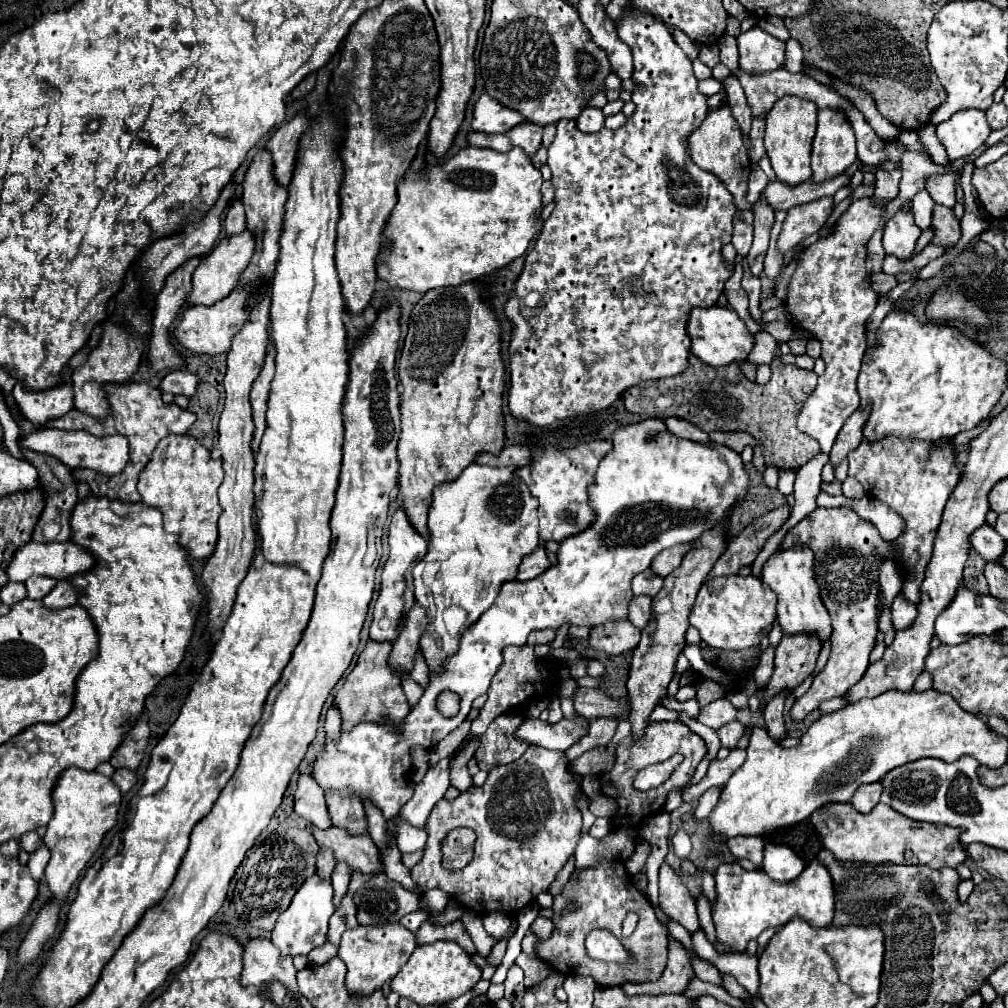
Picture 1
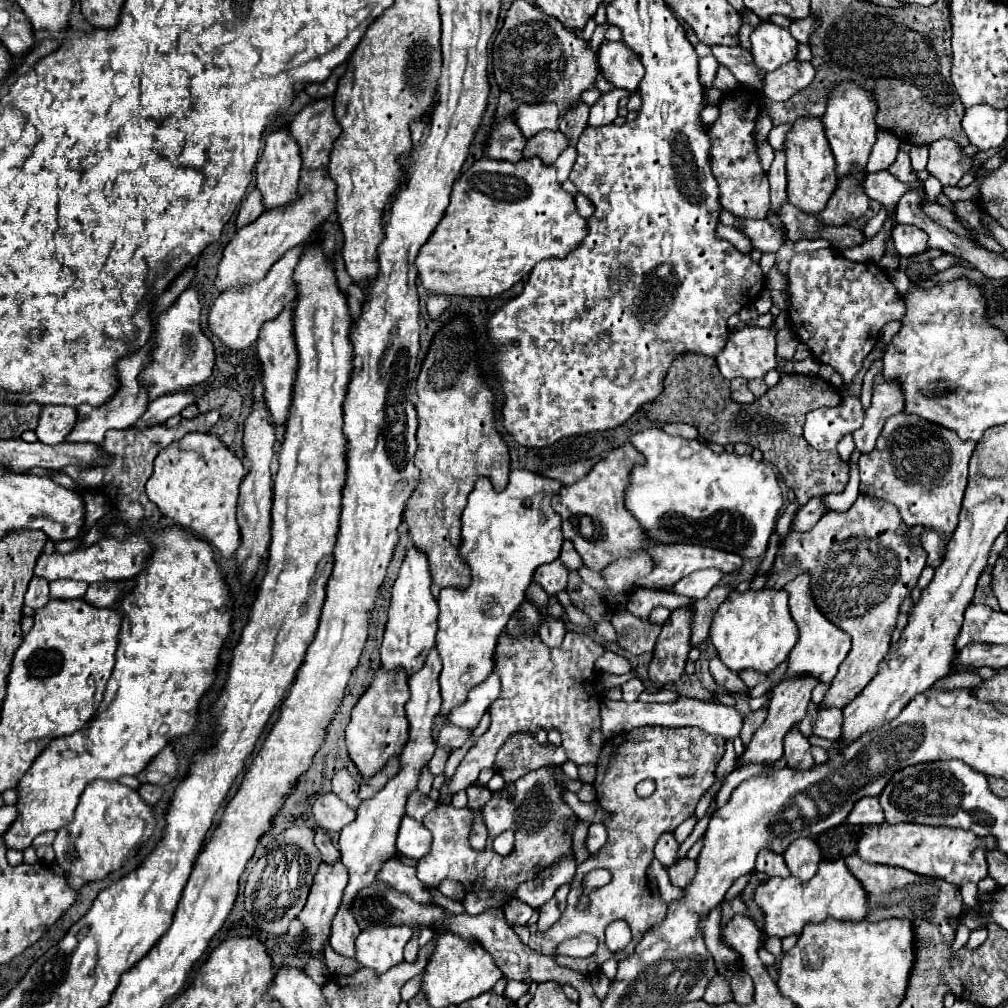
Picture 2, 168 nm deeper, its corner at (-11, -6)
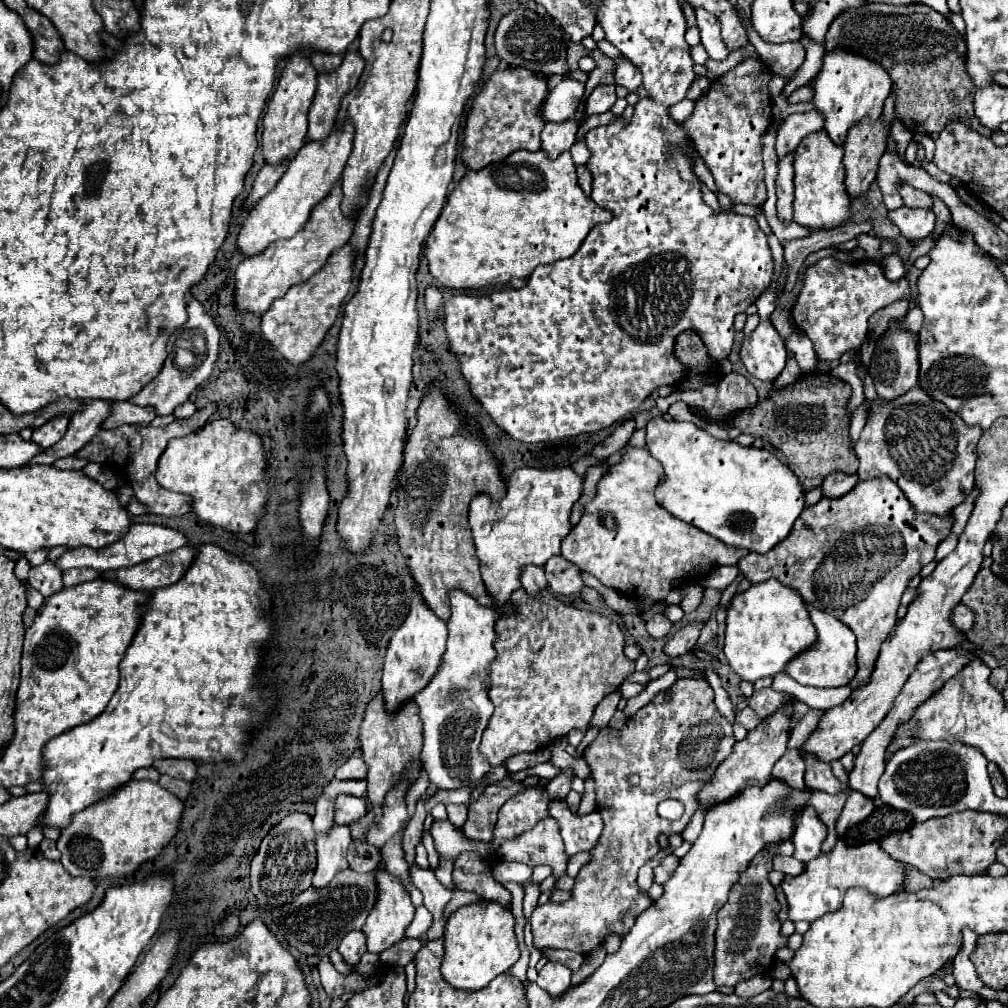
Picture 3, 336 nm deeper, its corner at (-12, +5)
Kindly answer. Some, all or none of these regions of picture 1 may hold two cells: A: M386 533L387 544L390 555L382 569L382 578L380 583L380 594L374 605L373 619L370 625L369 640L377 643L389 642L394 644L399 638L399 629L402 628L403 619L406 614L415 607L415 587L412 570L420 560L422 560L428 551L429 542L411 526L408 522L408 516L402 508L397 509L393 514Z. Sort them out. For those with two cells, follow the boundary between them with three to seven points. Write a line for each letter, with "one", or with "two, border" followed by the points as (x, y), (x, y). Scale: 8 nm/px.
A: one

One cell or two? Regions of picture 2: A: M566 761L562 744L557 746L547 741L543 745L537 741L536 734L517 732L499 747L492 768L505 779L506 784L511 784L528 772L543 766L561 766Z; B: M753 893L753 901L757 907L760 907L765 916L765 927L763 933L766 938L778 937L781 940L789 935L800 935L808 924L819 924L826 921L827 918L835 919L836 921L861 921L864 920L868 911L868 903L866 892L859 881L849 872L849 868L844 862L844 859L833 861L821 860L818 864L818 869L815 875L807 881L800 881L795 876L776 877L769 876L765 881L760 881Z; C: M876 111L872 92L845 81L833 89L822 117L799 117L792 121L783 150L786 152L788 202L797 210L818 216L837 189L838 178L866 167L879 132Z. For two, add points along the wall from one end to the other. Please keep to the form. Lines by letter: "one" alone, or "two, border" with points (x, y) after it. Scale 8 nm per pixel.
A: one
B: one
C: two, border (820, 118), (827, 144), (834, 158), (837, 178)

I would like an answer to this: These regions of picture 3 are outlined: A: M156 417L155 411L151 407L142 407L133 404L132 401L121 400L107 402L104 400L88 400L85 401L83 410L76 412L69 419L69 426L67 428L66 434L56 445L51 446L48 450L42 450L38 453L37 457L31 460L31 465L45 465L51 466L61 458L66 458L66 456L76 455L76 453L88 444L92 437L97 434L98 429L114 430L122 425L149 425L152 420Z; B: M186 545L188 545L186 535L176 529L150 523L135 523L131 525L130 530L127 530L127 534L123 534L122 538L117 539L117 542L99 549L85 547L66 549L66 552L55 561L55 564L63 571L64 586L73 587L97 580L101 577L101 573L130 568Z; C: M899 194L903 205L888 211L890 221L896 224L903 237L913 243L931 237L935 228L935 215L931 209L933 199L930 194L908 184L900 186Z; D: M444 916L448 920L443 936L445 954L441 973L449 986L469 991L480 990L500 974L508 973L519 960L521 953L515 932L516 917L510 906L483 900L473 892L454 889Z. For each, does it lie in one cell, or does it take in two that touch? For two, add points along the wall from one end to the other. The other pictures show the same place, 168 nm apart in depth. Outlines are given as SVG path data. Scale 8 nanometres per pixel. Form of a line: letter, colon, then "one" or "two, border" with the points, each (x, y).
A: two, border (111, 402), (109, 404), (109, 413), (101, 422), (101, 428)
B: two, border (63, 571), (72, 567), (92, 567), (100, 573)
C: two, border (903, 205), (917, 207), (930, 209)
D: two, border (481, 899), (476, 899), (472, 903), (462, 905), (448, 917)

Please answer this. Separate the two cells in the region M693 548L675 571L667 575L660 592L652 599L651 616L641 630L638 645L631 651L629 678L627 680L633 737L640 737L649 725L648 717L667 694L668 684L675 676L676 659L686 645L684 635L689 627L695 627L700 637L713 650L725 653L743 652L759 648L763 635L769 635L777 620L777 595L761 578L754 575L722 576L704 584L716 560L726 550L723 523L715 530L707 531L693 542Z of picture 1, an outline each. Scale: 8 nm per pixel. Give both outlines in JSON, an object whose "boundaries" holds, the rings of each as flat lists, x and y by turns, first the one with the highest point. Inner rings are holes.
{"boundaries":[[[723,523,719,524,715,530,707,531,707,534,702,535,699,540,695,540,693,546,685,555,682,564,664,578,662,589,652,599,652,613,648,624,641,630,640,641,630,654,627,691,631,703,631,714,628,715,628,721,632,723,631,734,635,738,644,733,645,727,649,725,648,717,661,698,667,694,668,684,675,676,676,659,686,645,684,635,689,627,693,603,696,602,696,596,716,560,726,550]],[[740,574,731,576,722,576,714,578,703,584,703,587,696,596,696,602,693,603,689,616,689,625,695,627,700,633,700,637,708,647,713,650,722,650,725,653,743,652,759,648,760,640,763,635,769,635,773,625,777,620,777,595,771,587,765,584,761,578,754,575,740,576]]]}

